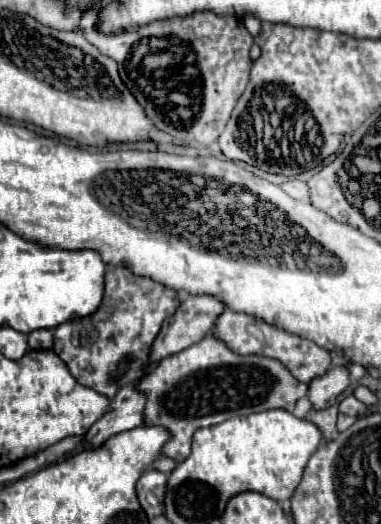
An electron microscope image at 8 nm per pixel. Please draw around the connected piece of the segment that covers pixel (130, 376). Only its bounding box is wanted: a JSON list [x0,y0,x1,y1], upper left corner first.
[53,267,177,447]

